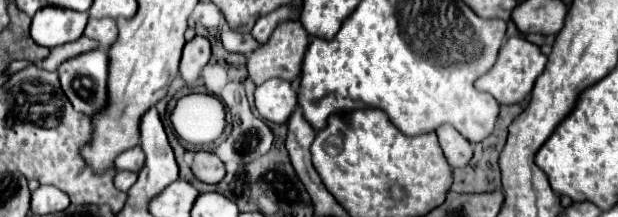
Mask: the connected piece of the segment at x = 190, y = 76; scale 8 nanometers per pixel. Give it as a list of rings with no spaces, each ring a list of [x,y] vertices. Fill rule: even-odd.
[[[194,37],[184,45],[182,61],[180,61],[180,75],[192,87],[200,77],[202,67],[210,59],[210,41],[206,37]]]

